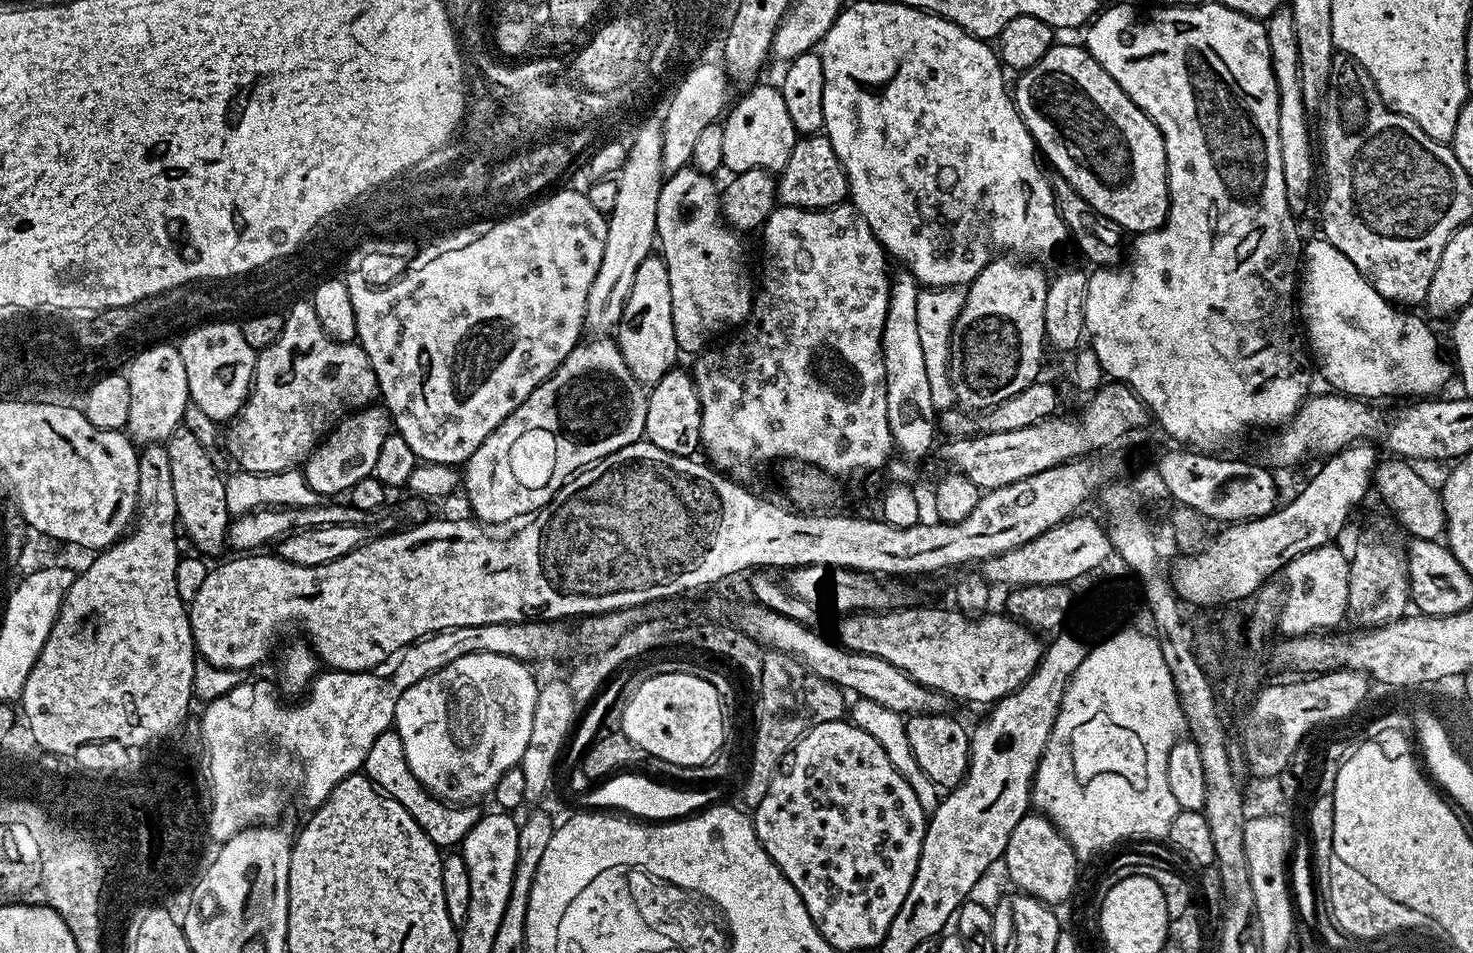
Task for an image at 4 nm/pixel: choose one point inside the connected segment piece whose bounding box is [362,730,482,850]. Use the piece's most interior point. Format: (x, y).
(446, 825)

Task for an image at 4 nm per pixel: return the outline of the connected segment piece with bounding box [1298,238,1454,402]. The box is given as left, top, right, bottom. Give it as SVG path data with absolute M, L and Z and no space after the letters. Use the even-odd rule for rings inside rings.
M1315 238L1305 243L1302 248L1302 279L1298 284L1298 316L1304 320L1304 328L1308 331L1307 343L1310 345L1311 355L1320 363L1320 372L1324 375L1324 380L1329 384L1329 389L1335 390L1337 393L1353 398L1367 398L1369 401L1376 402L1379 396L1412 396L1408 398L1432 398L1440 392L1448 384L1448 379L1453 379L1454 368L1451 363L1448 364L1440 357L1440 344L1436 341L1436 336L1430 329L1424 325L1425 317L1411 316L1411 311L1401 310L1397 305L1390 304L1386 298L1382 298L1378 294L1378 290L1374 290L1374 286L1370 286L1370 282L1358 270L1358 266L1354 266L1354 262L1350 262L1350 258L1346 258L1346 254L1342 254L1342 250L1338 250L1328 240L1323 238Z

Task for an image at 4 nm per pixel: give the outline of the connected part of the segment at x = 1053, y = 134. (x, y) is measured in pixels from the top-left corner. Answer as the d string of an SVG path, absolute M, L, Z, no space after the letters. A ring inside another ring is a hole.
M1053 43L1034 66L1023 69L1017 76L1020 77L1014 87L1016 108L1043 159L1056 167L1059 176L1066 178L1066 182L1090 202L1095 212L1113 220L1125 233L1139 234L1161 228L1168 219L1168 163L1164 135L1134 103L1130 94L1106 74L1087 47Z

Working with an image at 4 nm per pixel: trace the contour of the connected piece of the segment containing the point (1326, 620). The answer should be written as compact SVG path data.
M1335 543L1322 546L1318 550L1310 550L1298 554L1283 569L1283 587L1286 595L1283 597L1283 607L1280 609L1278 621L1279 631L1288 638L1304 635L1300 628L1307 628L1310 634L1317 630L1332 630L1335 624L1344 624L1348 610L1348 565L1349 557Z

